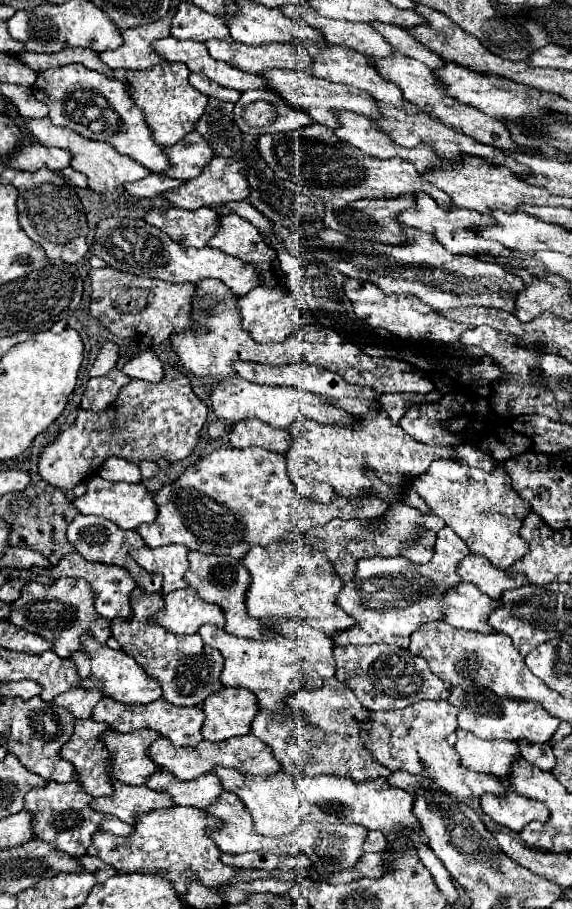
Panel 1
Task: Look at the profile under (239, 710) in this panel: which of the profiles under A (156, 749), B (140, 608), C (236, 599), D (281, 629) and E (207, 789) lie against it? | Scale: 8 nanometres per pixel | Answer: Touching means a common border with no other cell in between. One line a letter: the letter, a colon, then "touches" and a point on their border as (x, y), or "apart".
A: touches (226, 738)
B: touches (211, 694)
C: apart
D: touches (246, 689)
E: apart

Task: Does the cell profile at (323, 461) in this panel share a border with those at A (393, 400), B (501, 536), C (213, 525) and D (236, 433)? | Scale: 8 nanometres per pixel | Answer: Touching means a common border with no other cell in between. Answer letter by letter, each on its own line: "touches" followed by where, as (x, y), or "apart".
A: touches (386, 412)
B: touches (430, 465)
C: touches (288, 469)
D: touches (290, 445)

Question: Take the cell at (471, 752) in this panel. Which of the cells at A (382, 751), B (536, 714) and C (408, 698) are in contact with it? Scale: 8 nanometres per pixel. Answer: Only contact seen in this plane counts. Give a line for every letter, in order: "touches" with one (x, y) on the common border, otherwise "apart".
A: touches (469, 768)
B: touches (486, 737)
C: apart

